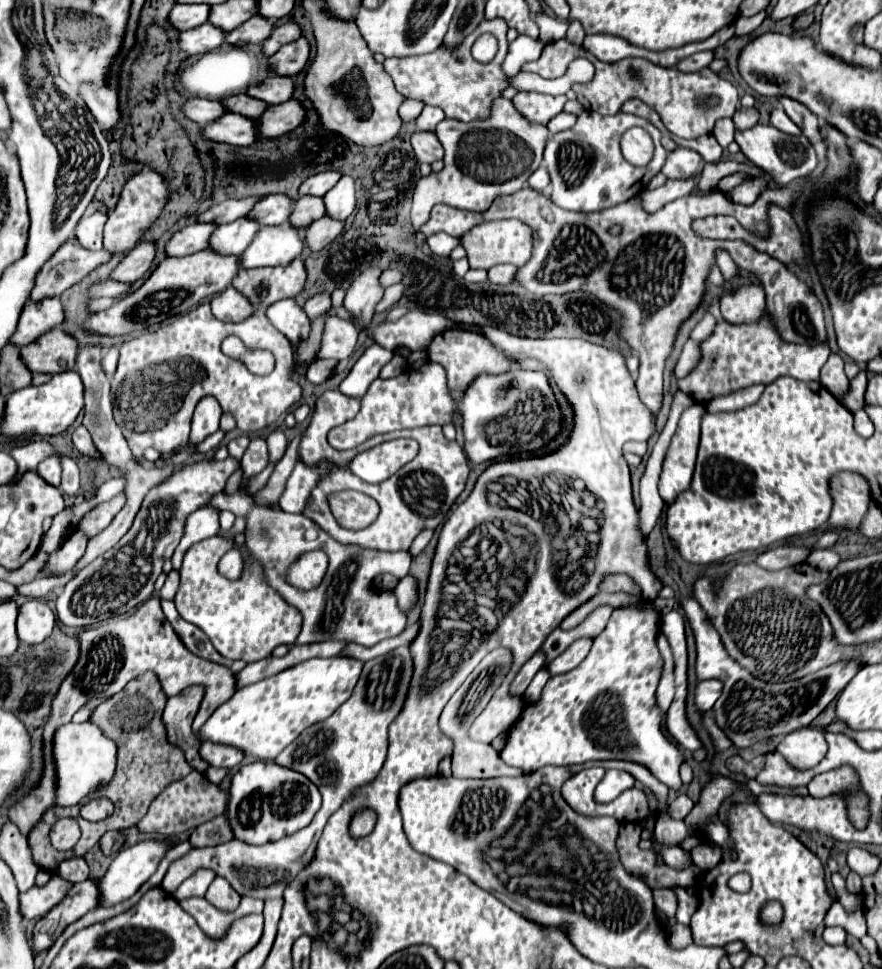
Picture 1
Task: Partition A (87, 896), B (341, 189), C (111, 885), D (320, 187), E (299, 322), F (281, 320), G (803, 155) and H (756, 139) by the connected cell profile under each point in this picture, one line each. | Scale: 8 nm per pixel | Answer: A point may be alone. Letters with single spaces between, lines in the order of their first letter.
A
B
C
D
E F
G H

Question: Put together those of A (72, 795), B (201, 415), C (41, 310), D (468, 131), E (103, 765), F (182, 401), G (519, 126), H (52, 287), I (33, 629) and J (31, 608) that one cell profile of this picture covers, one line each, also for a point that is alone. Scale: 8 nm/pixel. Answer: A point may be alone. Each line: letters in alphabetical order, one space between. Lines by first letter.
A E
B
C
D G
F
H
I J

